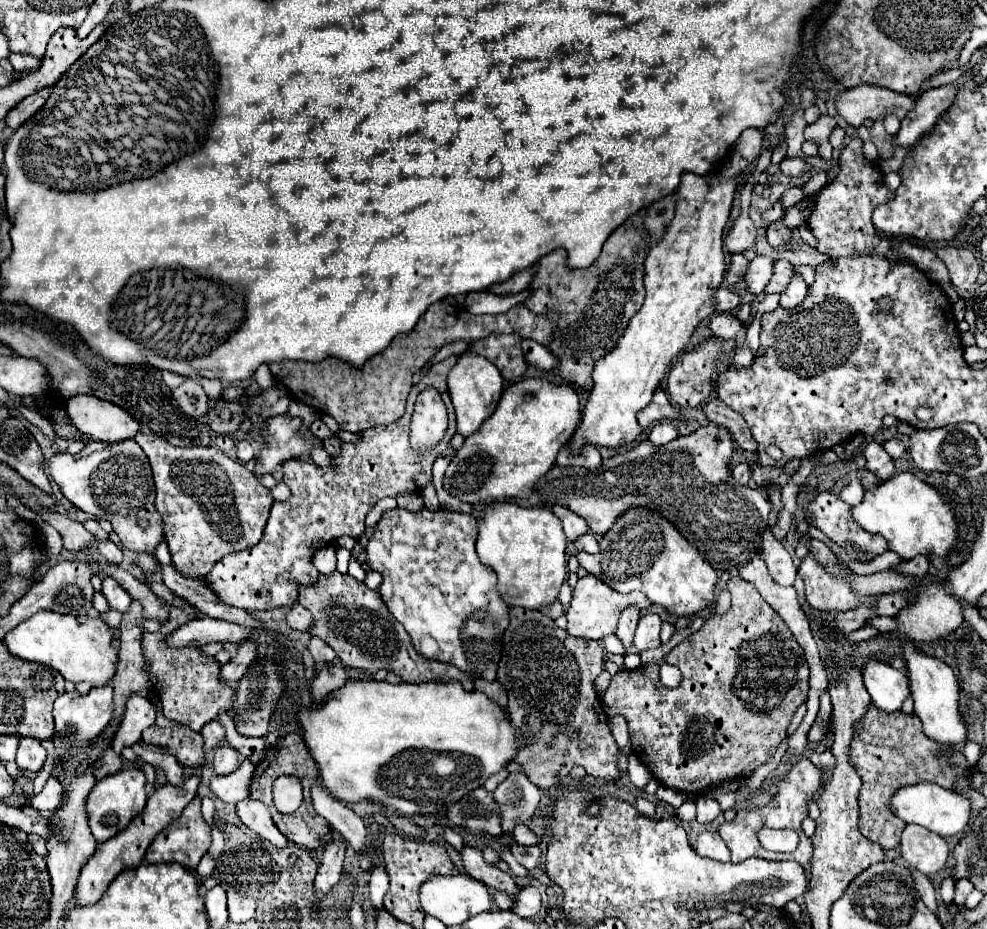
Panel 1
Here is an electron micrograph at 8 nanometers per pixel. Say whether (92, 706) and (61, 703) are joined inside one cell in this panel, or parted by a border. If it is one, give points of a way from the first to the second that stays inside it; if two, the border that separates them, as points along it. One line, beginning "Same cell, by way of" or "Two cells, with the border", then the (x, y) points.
Same cell, by way of (66, 704)

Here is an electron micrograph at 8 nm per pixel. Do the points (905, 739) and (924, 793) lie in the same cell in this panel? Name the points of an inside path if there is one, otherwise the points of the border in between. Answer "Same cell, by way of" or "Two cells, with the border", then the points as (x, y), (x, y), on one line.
Two cells, with the border (907, 823), (901, 821), (901, 818), (898, 818), (890, 808), (890, 800), (900, 788), (919, 783), (933, 782), (947, 789), (955, 789)

